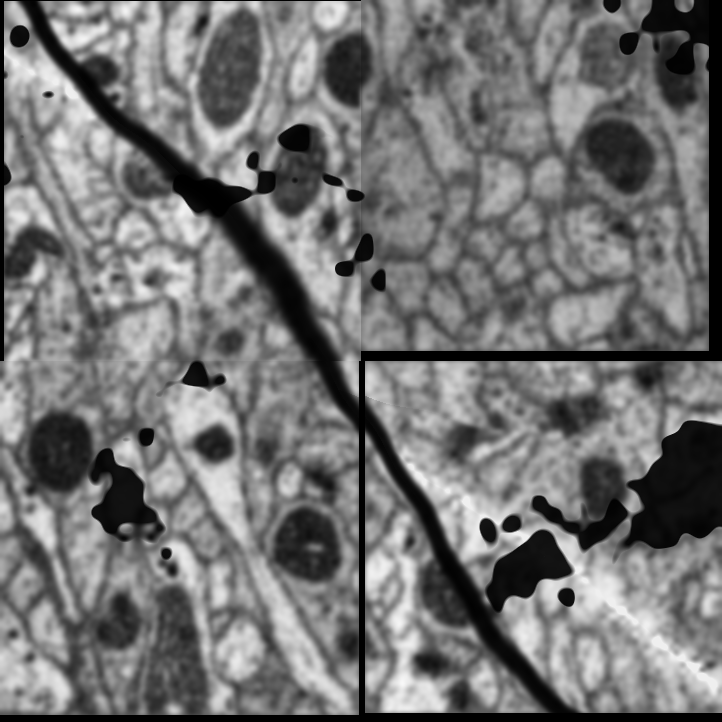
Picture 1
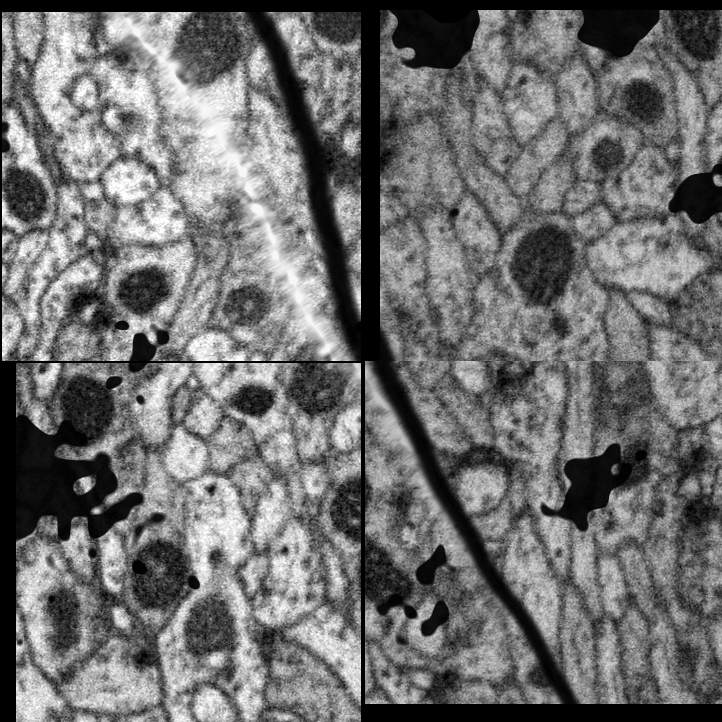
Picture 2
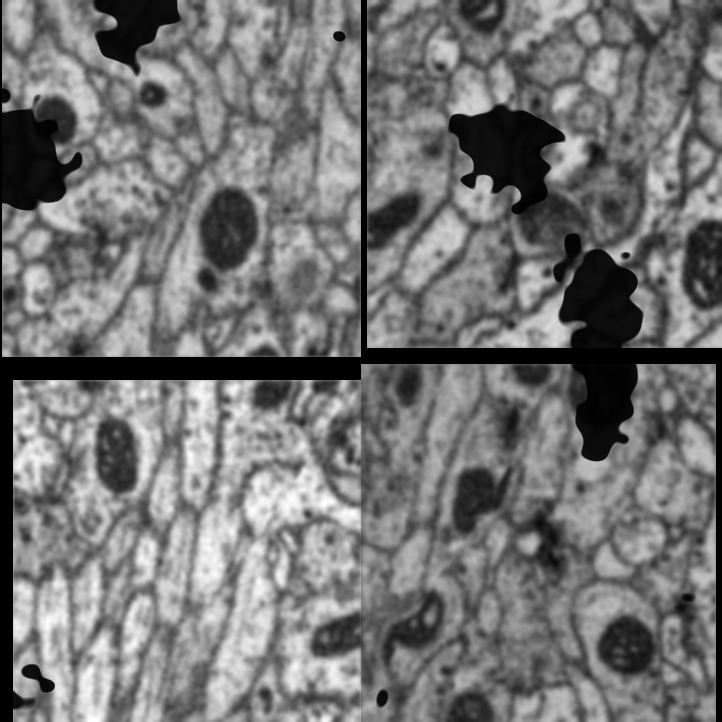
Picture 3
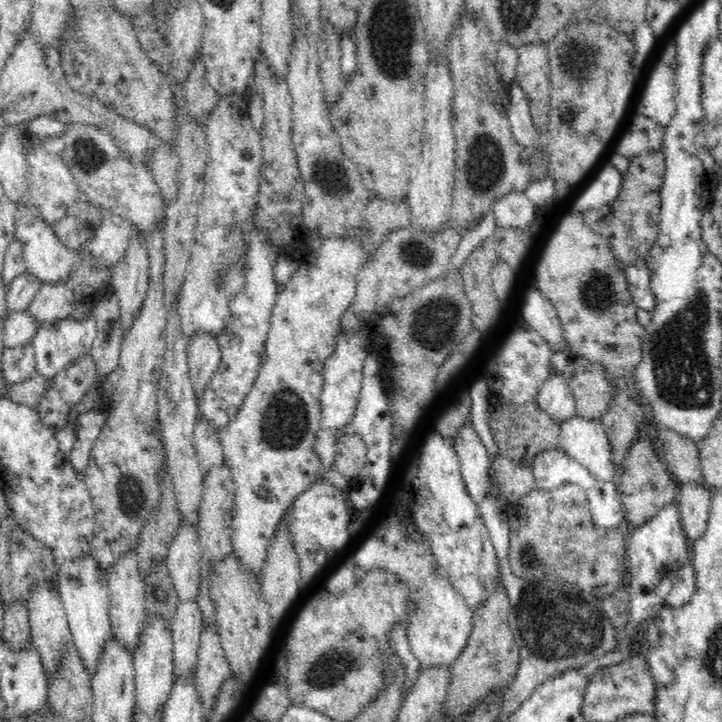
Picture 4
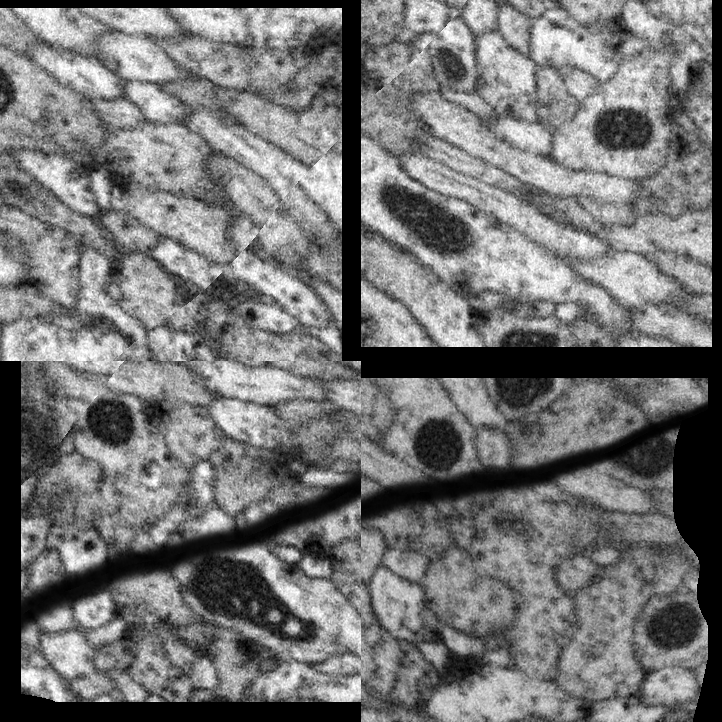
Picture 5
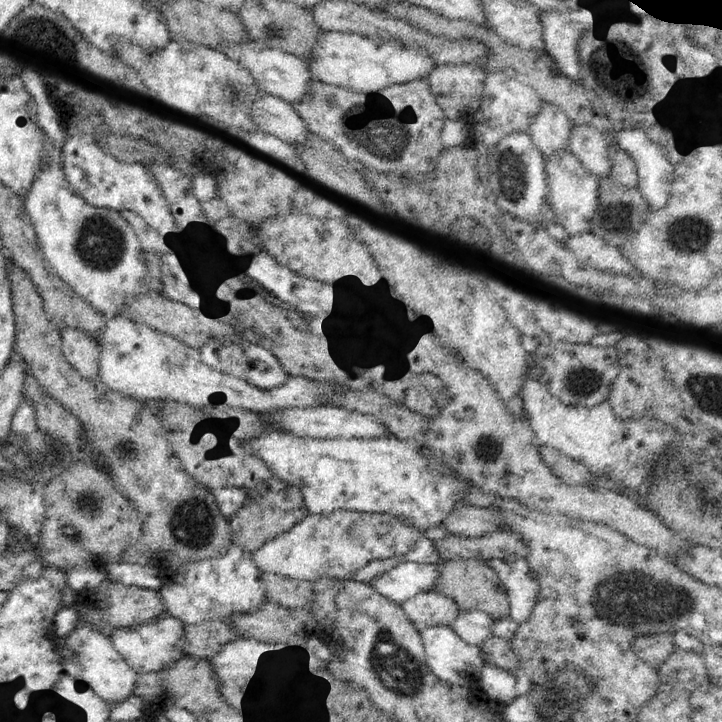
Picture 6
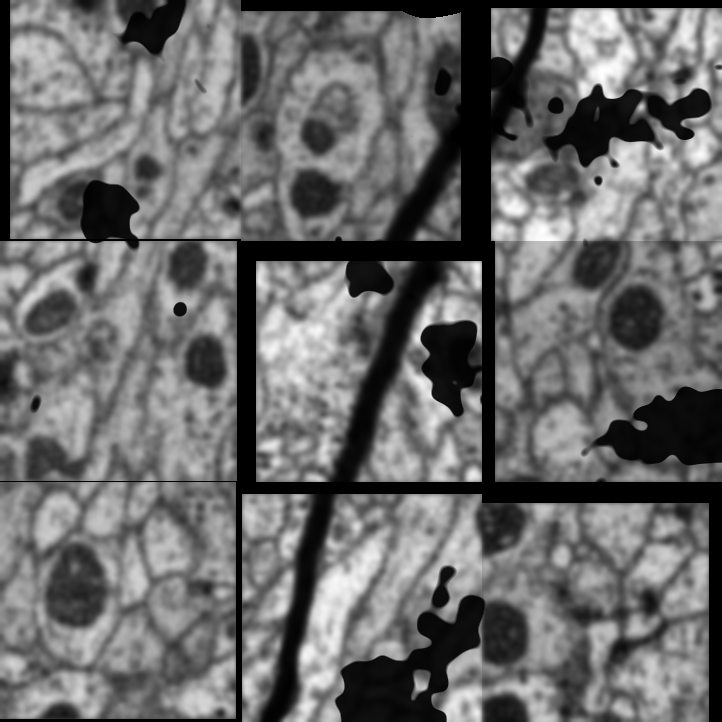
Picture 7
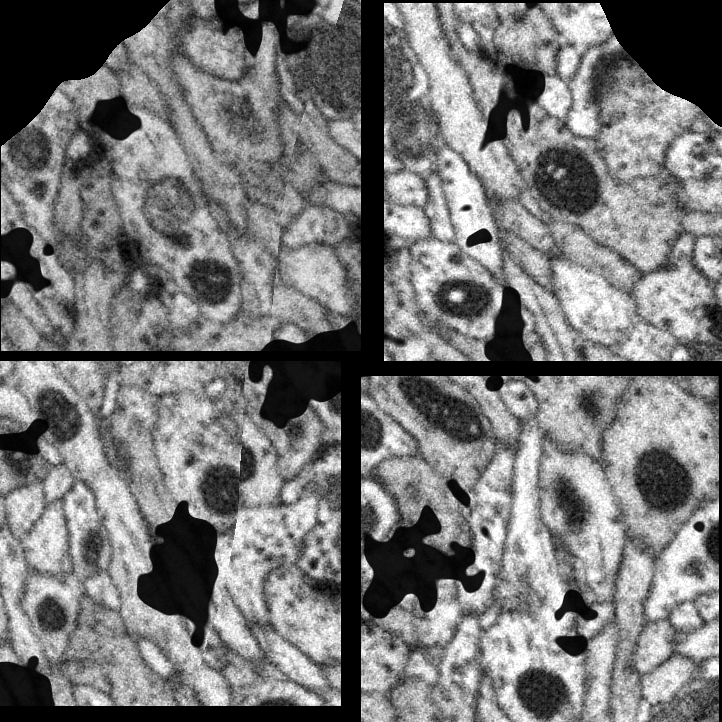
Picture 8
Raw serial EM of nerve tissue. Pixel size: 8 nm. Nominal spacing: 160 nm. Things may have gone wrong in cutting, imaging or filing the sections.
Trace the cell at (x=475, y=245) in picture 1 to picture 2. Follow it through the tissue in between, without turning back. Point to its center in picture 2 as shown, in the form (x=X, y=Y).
(x=541, y=152)

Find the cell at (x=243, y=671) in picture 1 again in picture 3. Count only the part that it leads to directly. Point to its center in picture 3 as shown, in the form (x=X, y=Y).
(x=480, y=188)

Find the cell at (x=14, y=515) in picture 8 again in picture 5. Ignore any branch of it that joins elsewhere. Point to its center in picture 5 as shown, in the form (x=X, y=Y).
(x=515, y=27)

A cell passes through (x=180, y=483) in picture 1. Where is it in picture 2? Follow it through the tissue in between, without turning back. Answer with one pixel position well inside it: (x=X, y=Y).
(x=203, y=417)

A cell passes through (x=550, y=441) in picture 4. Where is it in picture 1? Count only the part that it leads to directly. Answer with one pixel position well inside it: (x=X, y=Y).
(x=188, y=511)

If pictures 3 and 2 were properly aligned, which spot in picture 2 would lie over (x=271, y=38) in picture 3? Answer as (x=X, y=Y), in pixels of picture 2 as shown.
(x=516, y=73)

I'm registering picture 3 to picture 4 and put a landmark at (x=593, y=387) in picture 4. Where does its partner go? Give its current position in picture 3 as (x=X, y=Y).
(x=620, y=4)

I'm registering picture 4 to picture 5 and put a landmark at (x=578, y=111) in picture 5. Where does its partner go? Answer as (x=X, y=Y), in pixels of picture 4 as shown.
(x=88, y=195)

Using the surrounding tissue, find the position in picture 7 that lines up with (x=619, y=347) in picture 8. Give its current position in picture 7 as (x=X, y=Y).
(x=552, y=475)

